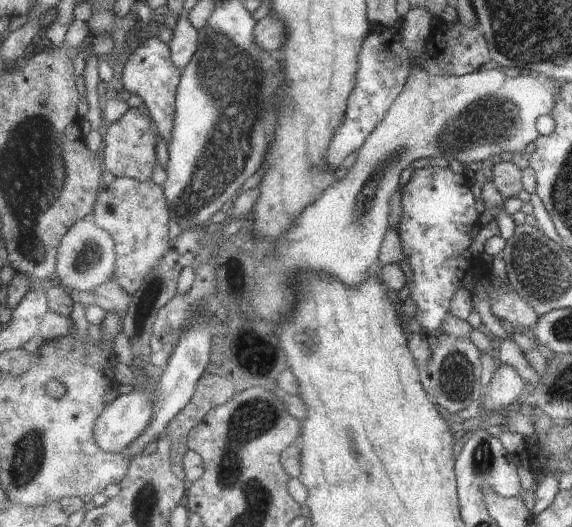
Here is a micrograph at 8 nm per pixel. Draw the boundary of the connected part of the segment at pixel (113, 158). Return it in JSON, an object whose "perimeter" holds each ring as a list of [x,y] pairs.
{"perimeter":[[[131,107],[130,110],[112,126],[103,144],[106,169],[118,177],[131,177],[140,181],[152,181],[154,169],[159,164],[157,152],[158,128],[147,108]]]}

